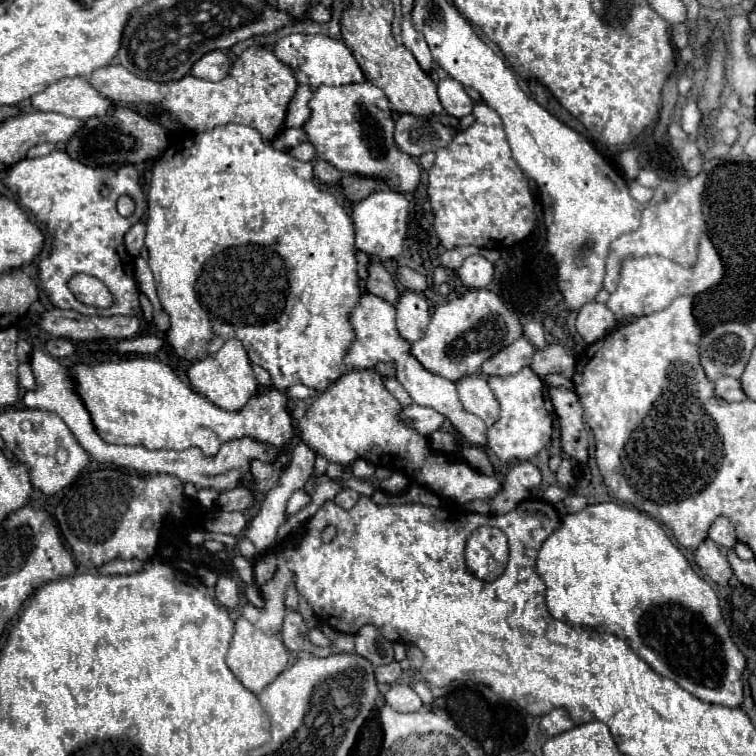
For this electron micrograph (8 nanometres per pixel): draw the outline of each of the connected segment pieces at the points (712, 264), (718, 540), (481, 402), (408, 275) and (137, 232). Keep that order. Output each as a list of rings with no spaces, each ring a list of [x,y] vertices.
[[[705,232],[703,238],[699,240],[697,262],[689,268],[669,262],[669,258],[661,258],[661,256],[627,258],[621,268],[619,286],[607,300],[607,308],[617,316],[617,320],[621,320],[625,316],[647,316],[647,314],[665,310],[679,296],[697,296],[705,290],[721,284],[723,276],[725,276],[723,260],[709,238],[709,232]]]
[[[719,516],[719,518],[711,524],[711,528],[709,528],[709,538],[711,538],[717,546],[721,546],[723,550],[729,550],[729,548],[733,548],[733,546],[737,544],[735,528],[733,528],[733,524],[729,522],[729,518],[725,518],[725,516]]]
[[[465,376],[455,380],[455,388],[459,392],[459,400],[463,408],[471,414],[483,418],[487,426],[493,426],[499,418],[499,402],[495,400],[489,384],[481,376]]]
[[[397,268],[397,280],[405,290],[423,292],[427,288],[427,280],[423,274],[411,270],[411,268]]]
[[[139,222],[139,224],[131,226],[129,232],[125,234],[125,246],[127,246],[131,256],[139,256],[143,242],[145,242],[145,226]]]

